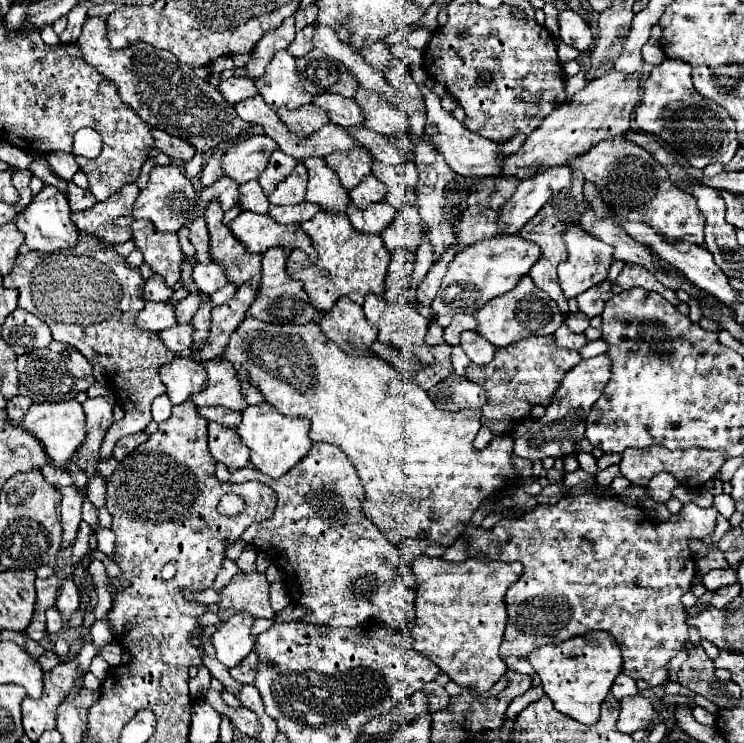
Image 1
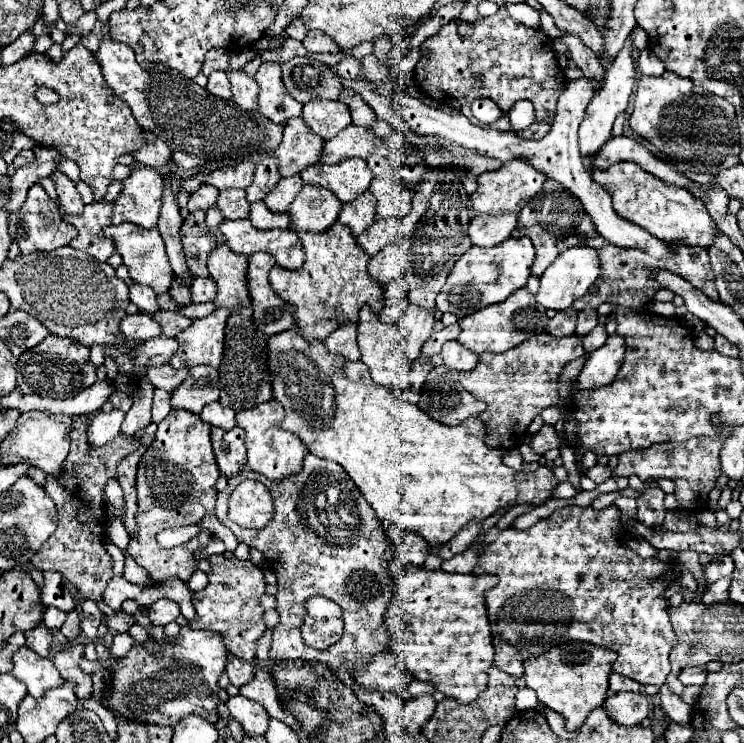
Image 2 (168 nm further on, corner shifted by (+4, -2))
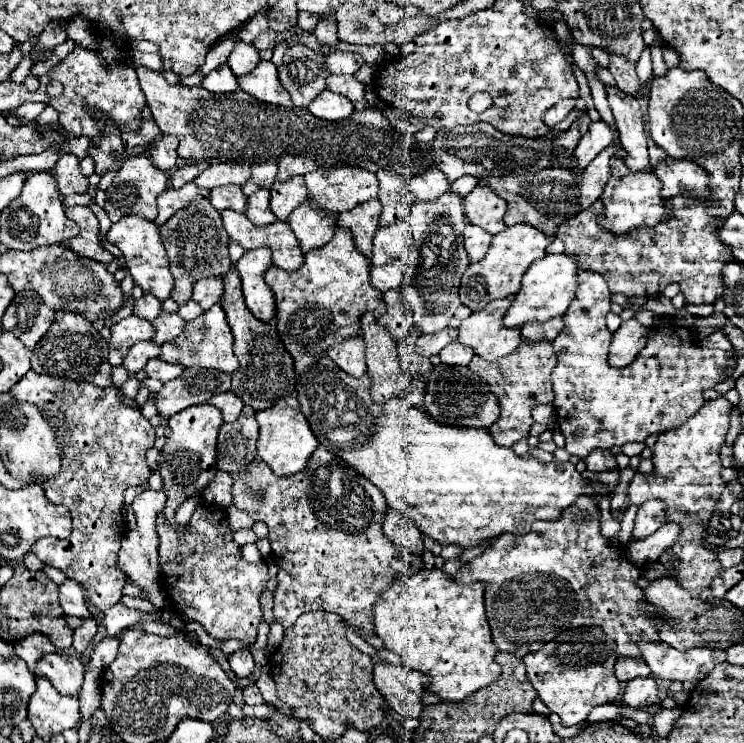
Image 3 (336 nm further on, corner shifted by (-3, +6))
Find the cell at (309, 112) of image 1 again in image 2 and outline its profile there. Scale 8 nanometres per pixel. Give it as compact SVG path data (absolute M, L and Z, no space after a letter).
M289 118L283 128L283 142L275 150L281 176L299 174L305 166L319 160L323 150L323 140L305 124L305 120Z

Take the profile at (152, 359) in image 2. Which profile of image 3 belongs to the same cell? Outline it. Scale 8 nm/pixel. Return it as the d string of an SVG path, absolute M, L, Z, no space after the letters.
M150 340L148 342L138 342L128 350L122 366L128 372L140 372L150 358L158 358L158 356L160 356L160 346L158 344L152 344Z

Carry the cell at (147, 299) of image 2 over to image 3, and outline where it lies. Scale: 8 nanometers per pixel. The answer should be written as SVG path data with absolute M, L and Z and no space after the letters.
M142 296L134 304L134 314L140 316L140 318L144 318L144 320L148 320L148 322L154 322L160 312L162 312L162 302L154 300L152 296Z

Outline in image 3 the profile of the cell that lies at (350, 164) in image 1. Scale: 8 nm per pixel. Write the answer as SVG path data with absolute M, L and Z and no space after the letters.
M338 166L338 168L318 168L304 176L308 186L308 202L316 204L322 212L328 212L332 216L340 216L346 210L352 210L354 206L374 200L378 196L378 182L376 174L366 172L364 168L350 168L350 166Z

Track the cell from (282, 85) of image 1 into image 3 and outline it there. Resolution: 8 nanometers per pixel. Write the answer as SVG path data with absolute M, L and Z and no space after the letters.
M260 60L252 72L238 78L240 90L248 92L250 96L278 106L292 106L290 94L278 84L278 70L272 62Z

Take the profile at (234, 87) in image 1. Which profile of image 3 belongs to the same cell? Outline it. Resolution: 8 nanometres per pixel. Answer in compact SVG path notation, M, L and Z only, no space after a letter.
M220 64L216 70L212 70L204 80L202 80L202 88L206 88L208 92L218 92L218 94L228 94L228 92L236 92L238 90L238 78L230 72L228 64Z

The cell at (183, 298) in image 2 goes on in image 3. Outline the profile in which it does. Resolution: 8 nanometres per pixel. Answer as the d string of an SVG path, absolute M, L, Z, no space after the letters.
M200 190L194 202L180 208L166 224L160 226L160 236L164 240L166 254L170 260L170 272L174 276L174 288L170 298L178 306L186 304L192 298L192 286L200 278L224 278L232 268L232 260L228 256L230 238L222 226L220 212L208 200L208 194L208 190Z

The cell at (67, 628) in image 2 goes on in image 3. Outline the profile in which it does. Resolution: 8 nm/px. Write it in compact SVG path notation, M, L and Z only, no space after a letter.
M86 618L84 624L74 630L74 644L72 646L76 648L76 652L86 652L88 646L90 646L90 642L94 640L96 632L98 632L96 622L92 618Z

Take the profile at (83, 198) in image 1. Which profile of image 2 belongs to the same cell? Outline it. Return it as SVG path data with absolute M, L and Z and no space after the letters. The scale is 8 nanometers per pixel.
M53 172L53 182L57 186L57 196L59 196L59 208L61 214L83 214L83 200L79 192L75 190L75 184L61 172Z

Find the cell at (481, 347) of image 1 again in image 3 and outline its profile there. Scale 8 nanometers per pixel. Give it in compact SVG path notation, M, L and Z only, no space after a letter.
M454 340L438 354L438 358L442 364L448 364L448 366L464 366L464 364L470 364L470 360L474 358L474 352L470 352L470 348Z

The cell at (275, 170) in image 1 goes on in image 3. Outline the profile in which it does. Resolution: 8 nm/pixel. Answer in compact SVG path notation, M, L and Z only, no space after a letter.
M254 164L248 182L242 184L242 192L246 196L250 196L252 192L256 192L260 188L270 188L274 184L276 172L278 172L276 164Z

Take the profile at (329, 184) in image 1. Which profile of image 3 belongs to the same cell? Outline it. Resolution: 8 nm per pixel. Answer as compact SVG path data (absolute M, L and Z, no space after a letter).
M306 202L290 214L288 224L304 252L322 248L332 238L336 228L336 224L330 224L330 220L326 220L326 216L322 216L318 208L314 208L314 204Z

